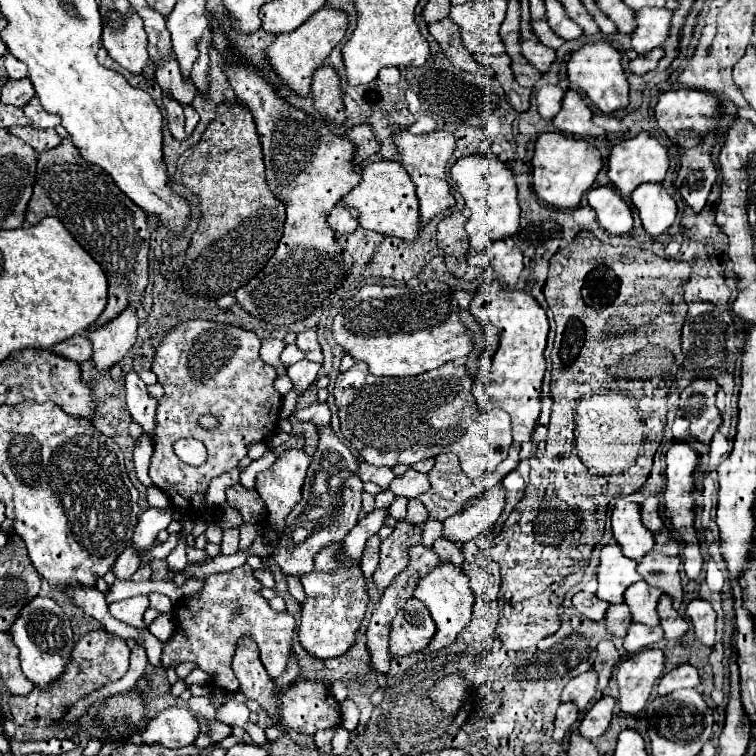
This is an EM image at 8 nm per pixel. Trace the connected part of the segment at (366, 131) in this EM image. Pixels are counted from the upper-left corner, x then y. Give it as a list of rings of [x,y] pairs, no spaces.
[[[362,124],[362,126],[354,126],[348,130],[348,138],[352,142],[356,142],[356,156],[354,156],[354,164],[362,164],[366,162],[372,154],[380,152],[380,144],[374,136],[374,130],[368,128],[368,124]]]

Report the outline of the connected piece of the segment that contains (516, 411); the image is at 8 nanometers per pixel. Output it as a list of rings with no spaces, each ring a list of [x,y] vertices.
[[[498,280],[485,283],[474,294],[470,310],[482,326],[490,323],[500,330],[500,346],[492,358],[489,358],[486,352],[479,356],[478,367],[491,365],[492,370],[486,384],[484,384],[484,370],[480,370],[480,374],[477,373],[474,377],[472,390],[482,410],[488,406],[500,406],[510,414],[514,430],[512,450],[520,450],[520,446],[530,440],[542,408],[540,386],[544,378],[544,348],[550,324],[544,308],[528,292],[524,290],[506,292]]]

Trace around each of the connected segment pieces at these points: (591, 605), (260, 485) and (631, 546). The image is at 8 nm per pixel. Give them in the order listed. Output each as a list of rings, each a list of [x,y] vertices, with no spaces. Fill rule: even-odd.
[[[578,592],[574,598],[572,598],[572,602],[574,602],[574,608],[580,612],[580,614],[584,614],[584,616],[588,616],[590,620],[596,620],[596,622],[602,622],[604,620],[604,616],[606,616],[606,610],[608,610],[608,602],[602,602],[596,594],[588,594],[588,592]]]
[[[294,448],[294,450],[284,450],[272,468],[268,468],[256,476],[256,490],[258,490],[258,494],[266,506],[266,524],[278,536],[282,536],[286,516],[292,512],[296,502],[300,502],[300,498],[302,498],[300,496],[300,484],[304,484],[308,466],[310,466],[310,456],[306,456],[304,450]]]
[[[618,498],[612,510],[612,530],[626,558],[642,560],[654,546],[654,532],[642,524],[640,504]]]

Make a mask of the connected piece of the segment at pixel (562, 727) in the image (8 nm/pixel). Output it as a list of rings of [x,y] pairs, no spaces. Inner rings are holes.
[[[572,702],[560,704],[560,708],[556,712],[556,720],[554,720],[554,734],[552,734],[554,740],[560,742],[566,736],[566,732],[570,730],[570,726],[574,722],[578,722],[578,718],[580,718],[580,710],[576,708],[576,704],[572,704]]]

